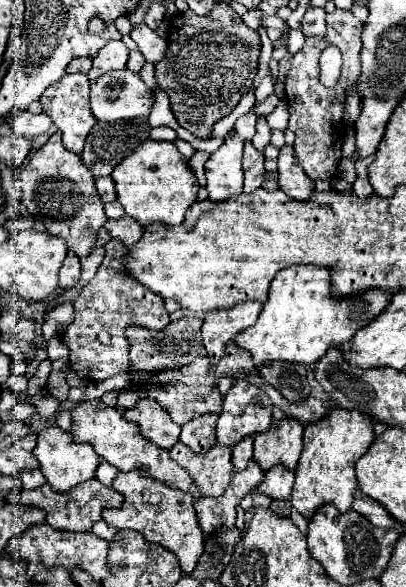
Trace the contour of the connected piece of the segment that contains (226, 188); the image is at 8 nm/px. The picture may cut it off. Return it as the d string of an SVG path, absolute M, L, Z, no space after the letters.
M227 136L225 144L205 162L205 178L209 200L225 202L243 192L243 136Z

